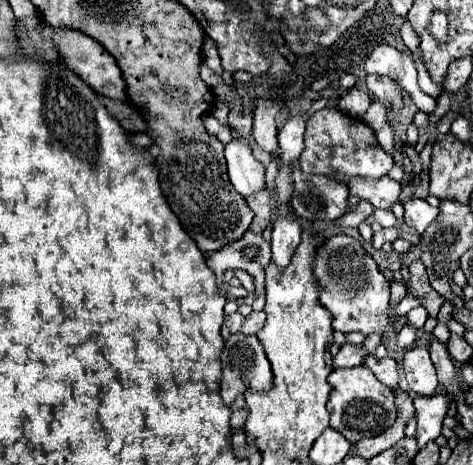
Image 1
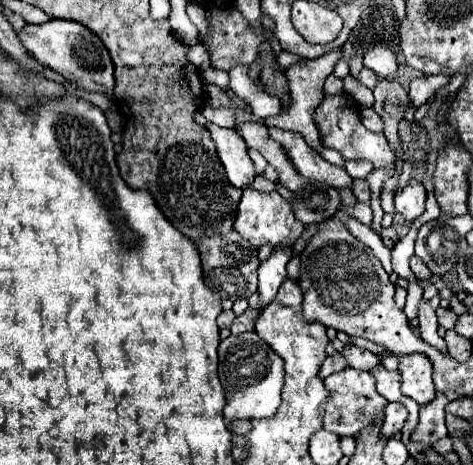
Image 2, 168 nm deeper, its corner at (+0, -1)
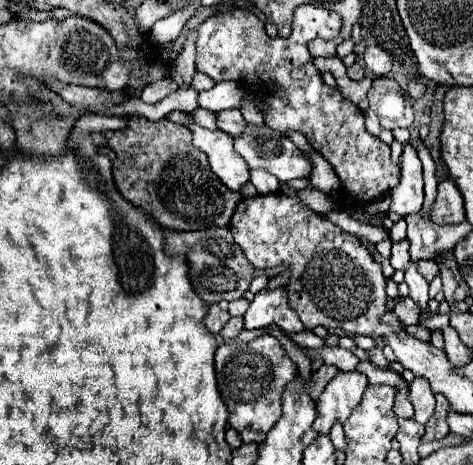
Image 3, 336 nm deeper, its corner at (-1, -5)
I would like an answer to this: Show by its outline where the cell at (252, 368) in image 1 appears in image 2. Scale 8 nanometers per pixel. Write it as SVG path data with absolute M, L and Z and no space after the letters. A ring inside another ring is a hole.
M257 332L231 334L219 344L219 380L225 388L225 408L227 420L233 418L267 418L281 404L283 388L283 360L257 336Z

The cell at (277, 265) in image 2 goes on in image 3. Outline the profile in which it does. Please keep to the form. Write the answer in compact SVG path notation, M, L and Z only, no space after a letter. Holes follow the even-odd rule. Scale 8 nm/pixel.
M284 288L272 290L272 292L258 292L254 300L250 302L250 308L244 314L244 328L246 330L258 330L266 328L268 324L278 324L286 334L302 332L306 330L296 312L288 308L286 292Z

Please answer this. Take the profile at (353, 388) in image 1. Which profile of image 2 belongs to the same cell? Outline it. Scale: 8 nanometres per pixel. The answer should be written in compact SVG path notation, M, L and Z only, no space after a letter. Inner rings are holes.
M343 368L341 372L335 372L325 378L325 386L329 390L329 398L325 404L325 416L323 416L323 428L329 432L335 432L339 436L353 436L359 430L373 426L375 420L383 414L387 408L387 400L375 390L375 378L371 372Z

